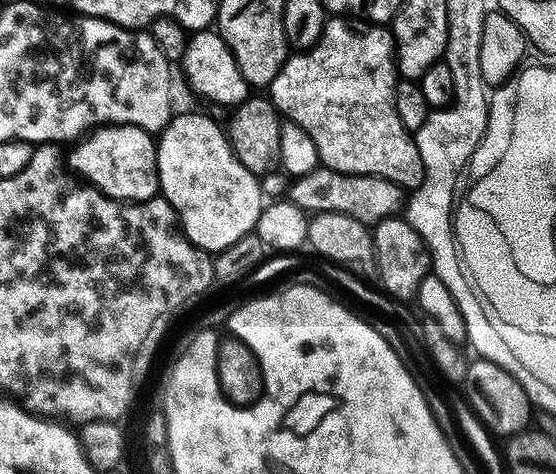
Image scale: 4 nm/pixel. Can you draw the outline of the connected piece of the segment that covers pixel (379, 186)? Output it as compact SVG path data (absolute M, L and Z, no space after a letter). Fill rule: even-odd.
M318 167L307 175L296 178L287 193L288 200L304 209L306 213L338 213L351 215L359 223L374 227L381 220L398 216L397 196L399 190L391 179L383 179L375 175L355 175L354 173L340 173L334 169Z

